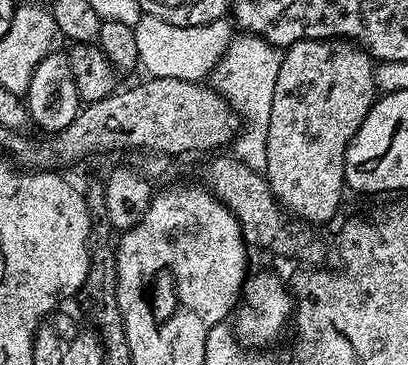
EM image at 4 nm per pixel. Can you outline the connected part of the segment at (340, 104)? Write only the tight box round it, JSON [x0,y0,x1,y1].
[265,40,377,226]

